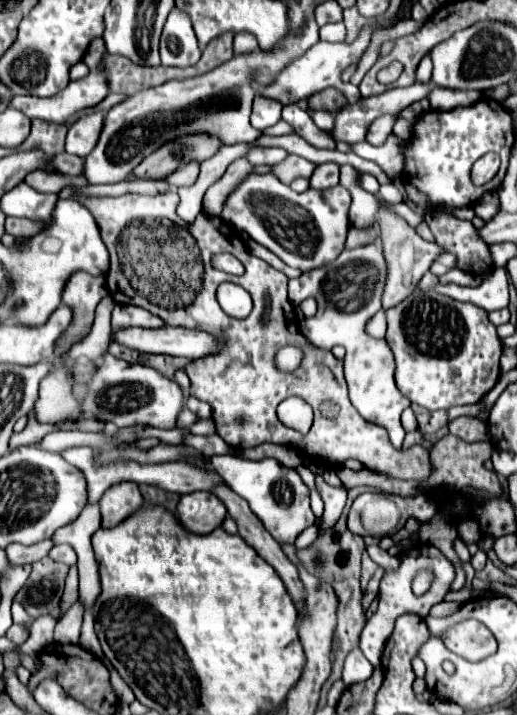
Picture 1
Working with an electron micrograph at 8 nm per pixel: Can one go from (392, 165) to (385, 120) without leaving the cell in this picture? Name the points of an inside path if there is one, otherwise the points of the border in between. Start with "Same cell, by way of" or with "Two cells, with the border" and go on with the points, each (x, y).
Two cells, with the border (366, 140), (369, 144), (371, 144), (371, 146), (382, 146), (384, 145), (384, 143), (386, 143), (388, 137), (390, 137), (391, 134), (393, 134)

